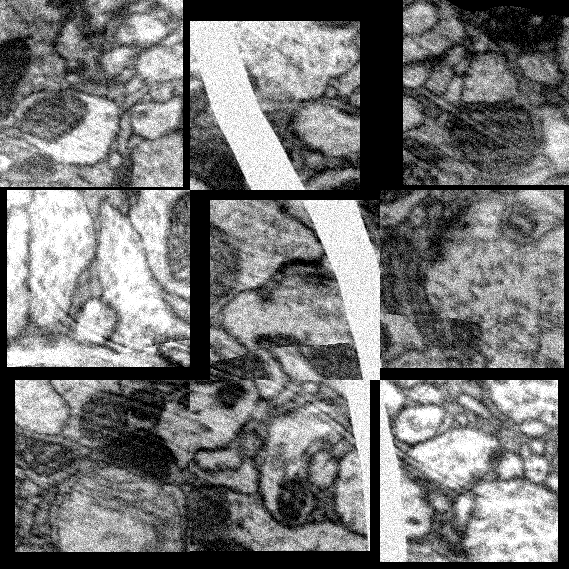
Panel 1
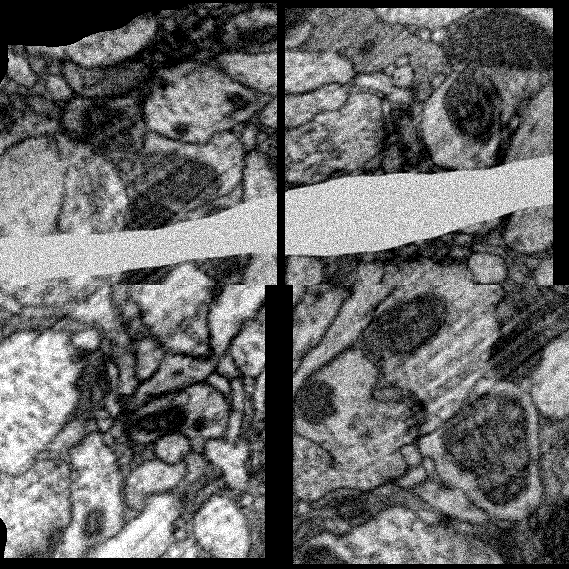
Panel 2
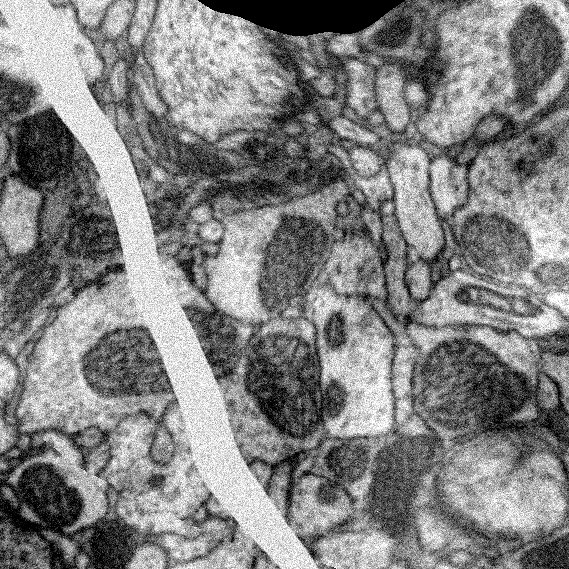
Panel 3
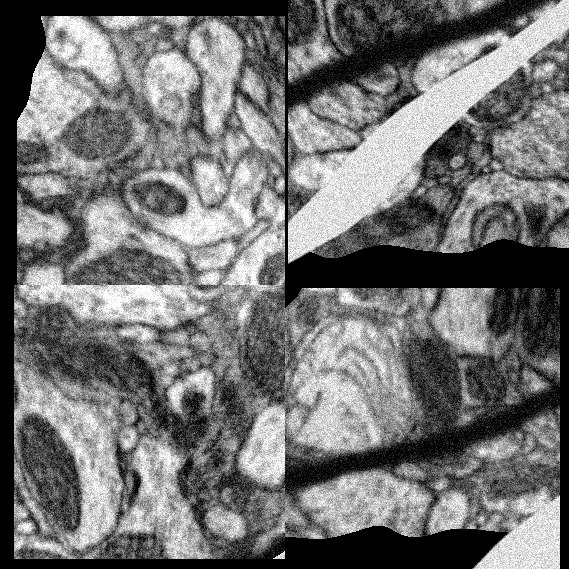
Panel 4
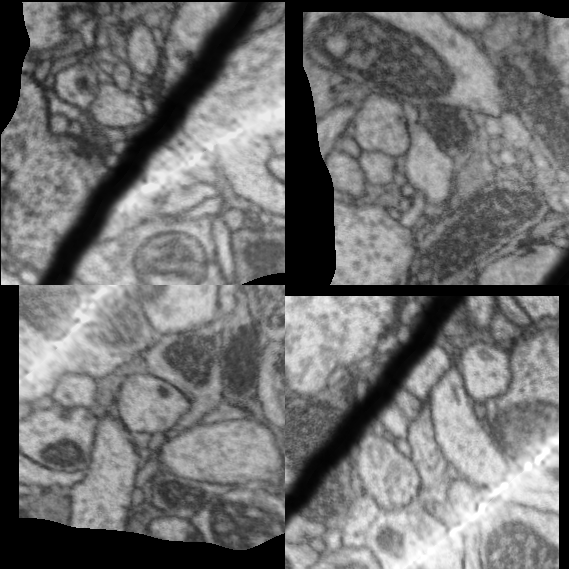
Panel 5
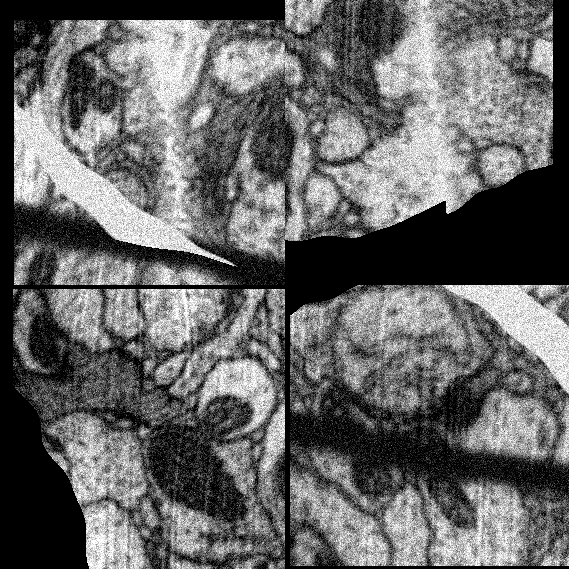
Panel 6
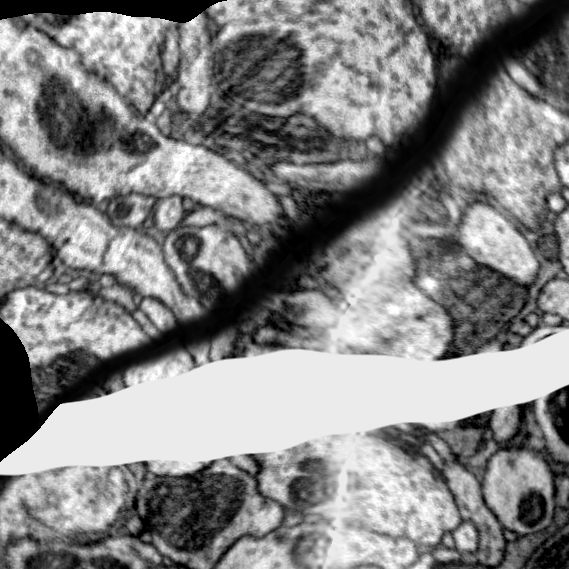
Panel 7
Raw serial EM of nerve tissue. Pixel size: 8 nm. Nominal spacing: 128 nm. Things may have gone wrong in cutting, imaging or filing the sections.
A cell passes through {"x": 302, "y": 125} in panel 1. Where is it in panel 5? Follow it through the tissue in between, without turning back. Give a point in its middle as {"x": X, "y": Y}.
{"x": 430, "y": 170}

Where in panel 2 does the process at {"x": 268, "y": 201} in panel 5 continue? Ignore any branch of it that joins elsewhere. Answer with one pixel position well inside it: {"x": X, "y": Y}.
{"x": 289, "y": 72}

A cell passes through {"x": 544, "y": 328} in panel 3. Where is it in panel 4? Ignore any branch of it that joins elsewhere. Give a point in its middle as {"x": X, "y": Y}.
{"x": 167, "y": 204}

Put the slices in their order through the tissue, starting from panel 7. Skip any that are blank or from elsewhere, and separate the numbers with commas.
7, 6, 2, 1, 4, 3, 5

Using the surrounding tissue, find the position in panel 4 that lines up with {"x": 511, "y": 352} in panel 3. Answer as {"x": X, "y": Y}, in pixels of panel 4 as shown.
{"x": 83, "y": 246}

